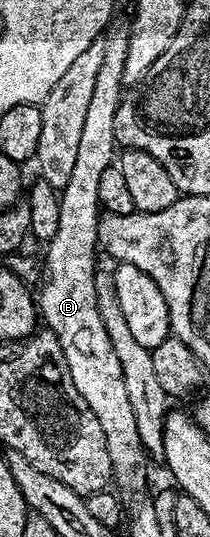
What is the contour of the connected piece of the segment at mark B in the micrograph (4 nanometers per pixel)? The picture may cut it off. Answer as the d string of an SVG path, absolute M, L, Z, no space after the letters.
M126 28L119 29L111 38L106 38L107 47L105 49L105 59L102 60L102 66L98 70L97 83L95 83L93 90L93 99L90 100L89 111L86 112L85 127L82 128L81 143L78 146L77 160L74 162L73 175L69 178L67 183L61 192L59 193L59 206L61 207L61 220L57 227L57 235L53 235L51 241L46 242L45 249L47 249L47 265L45 261L45 276L41 281L41 288L43 290L37 293L37 313L41 318L42 324L46 328L53 331L53 335L59 340L59 346L61 351L65 355L65 363L67 364L67 370L69 375L73 375L73 387L77 387L77 391L81 395L81 399L85 399L85 403L89 403L89 407L93 407L93 415L97 415L97 423L101 423L101 431L105 431L105 443L109 447L109 459L111 460L111 472L114 480L119 481L118 488L123 489L135 489L143 481L143 457L145 461L145 450L143 447L143 440L139 434L137 427L137 419L133 417L133 403L129 403L129 391L125 391L125 375L123 374L123 368L121 367L120 361L117 359L117 351L113 351L113 343L109 339L109 331L105 329L105 323L101 321L101 311L97 305L97 283L95 282L95 270L97 268L97 262L95 262L95 249L100 248L99 244L99 219L101 216L101 206L99 203L99 196L97 191L101 184L101 175L105 172L105 167L109 167L116 160L117 157L117 142L115 140L115 112L119 106L119 102L123 98L125 92L125 86L123 84L123 76L125 75L125 55L129 51L129 43L127 42L128 30Z

